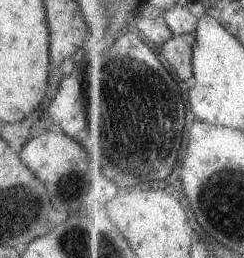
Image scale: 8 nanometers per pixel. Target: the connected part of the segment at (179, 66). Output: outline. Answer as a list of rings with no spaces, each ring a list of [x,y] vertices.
[[[194,34],[172,36],[163,46],[161,53],[180,79],[193,77],[193,53],[197,37]]]

